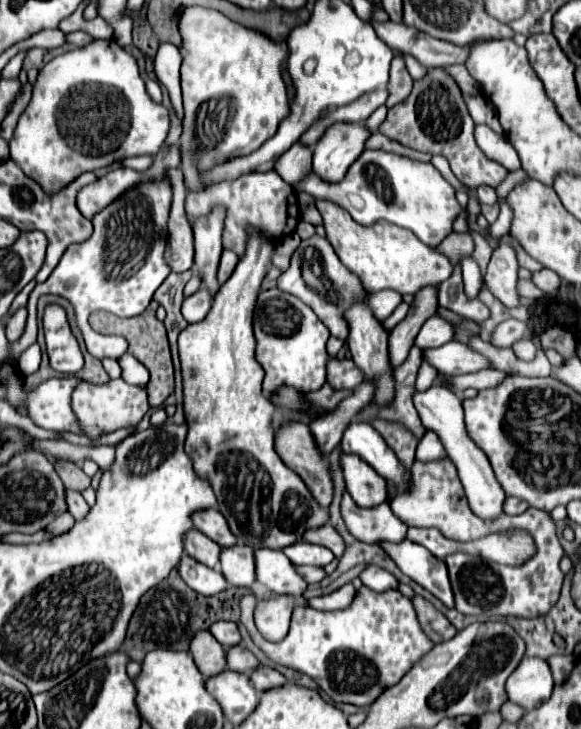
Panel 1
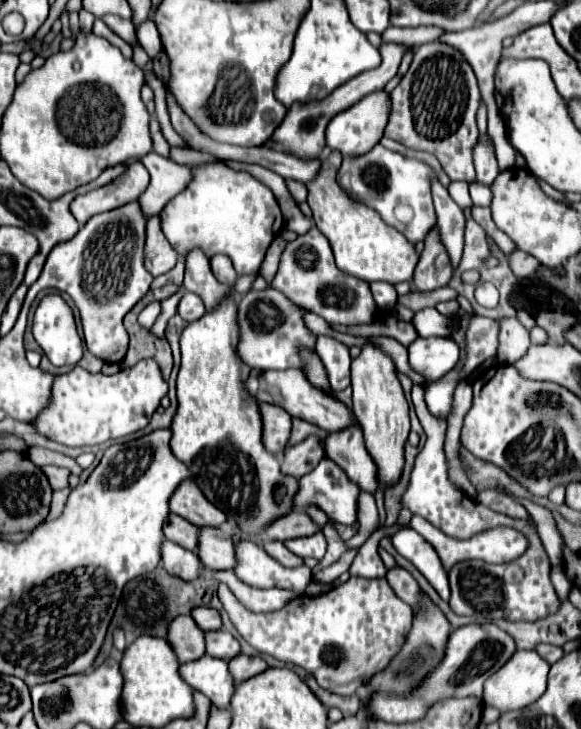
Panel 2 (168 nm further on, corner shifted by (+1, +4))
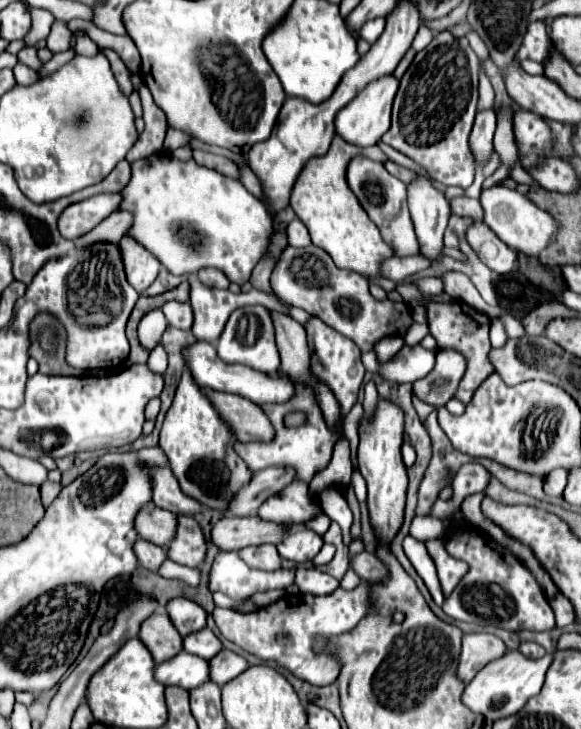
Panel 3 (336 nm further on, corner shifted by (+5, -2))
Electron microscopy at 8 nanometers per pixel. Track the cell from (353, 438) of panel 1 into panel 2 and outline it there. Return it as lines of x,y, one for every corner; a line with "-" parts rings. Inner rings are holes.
251,369
249,371
249,377
245,379
245,389
257,401
285,407
285,411
291,417
305,419
305,421
309,421
309,423
325,429
327,433
341,431
341,427
347,427
347,425
355,423
353,411
345,403
341,403
339,399
333,399
333,397
325,395
323,391
315,389
305,379
305,375
303,375
301,369
285,369
285,371
257,371
257,369

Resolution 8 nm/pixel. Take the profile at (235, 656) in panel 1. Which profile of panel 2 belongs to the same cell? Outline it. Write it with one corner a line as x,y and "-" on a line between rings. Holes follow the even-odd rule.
217,629
217,631
205,631
205,653
211,655
211,657
217,657
217,659
233,659
233,655
239,655
239,643
237,639
223,631
223,629

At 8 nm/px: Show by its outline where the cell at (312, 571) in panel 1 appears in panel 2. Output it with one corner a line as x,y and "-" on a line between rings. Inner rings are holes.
267,541
267,543
263,543
263,549
273,559
277,559
281,565
285,565
285,567
299,567
299,565
303,565
303,559
293,555
281,541

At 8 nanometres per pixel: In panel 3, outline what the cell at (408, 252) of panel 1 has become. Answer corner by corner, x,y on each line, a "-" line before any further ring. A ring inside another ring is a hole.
335,137
327,155
313,157
301,171
291,191
291,207
295,215
309,229
313,245
327,251
339,269
359,273
367,279
375,279
375,277
383,277
381,263
393,255
393,249
391,245
383,241
377,225
369,219
365,209
359,205
357,197
347,187
345,169
351,157
355,155
365,155
371,159
379,157
381,163
387,161
387,155
379,147
359,149
359,147
347,145
341,137

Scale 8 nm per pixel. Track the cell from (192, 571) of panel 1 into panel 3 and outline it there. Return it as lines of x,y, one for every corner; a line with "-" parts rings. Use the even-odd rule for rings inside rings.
137,541
135,543
135,555
137,555
137,559
139,559
139,563
145,567
145,569
149,569
149,571
159,571
159,567
169,559
167,557
167,549
163,549
163,547
159,547
159,545
153,545
153,543
149,543
149,541

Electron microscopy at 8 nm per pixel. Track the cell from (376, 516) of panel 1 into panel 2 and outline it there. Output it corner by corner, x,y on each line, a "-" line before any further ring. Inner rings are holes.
323,459
311,473
299,479
299,489
297,495
293,497
293,509
299,511
313,505
325,511
331,521
351,525
357,521
357,495
359,495
357,483
353,483
337,463
333,463
331,459

